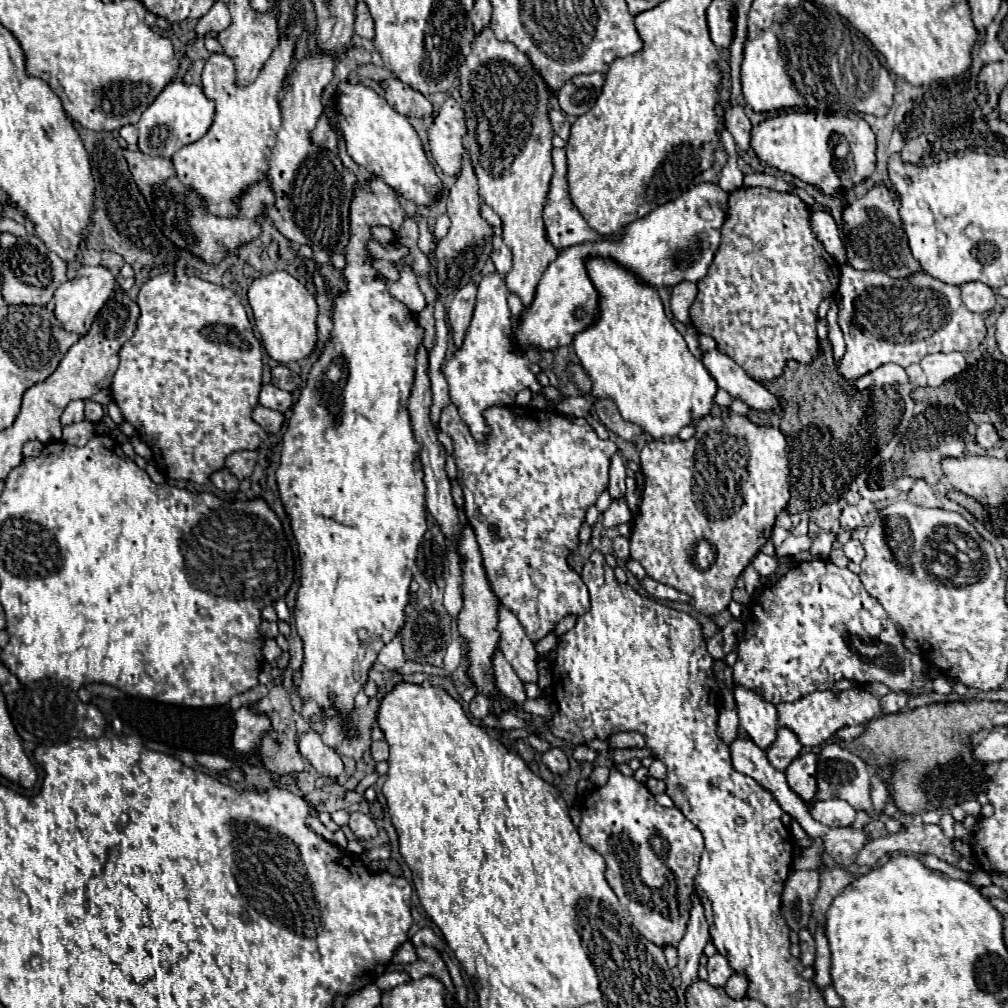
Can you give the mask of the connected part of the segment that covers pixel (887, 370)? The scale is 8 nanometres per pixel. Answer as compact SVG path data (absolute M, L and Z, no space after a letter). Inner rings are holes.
M884 364L880 368L876 368L874 372L858 378L854 382L854 386L858 390L866 390L872 386L892 386L892 384L906 384L908 382L908 374L902 366L898 364Z

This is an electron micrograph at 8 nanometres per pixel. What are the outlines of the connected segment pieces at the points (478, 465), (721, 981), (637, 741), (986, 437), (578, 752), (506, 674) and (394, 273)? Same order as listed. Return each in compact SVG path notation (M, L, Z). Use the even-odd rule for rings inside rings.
M450 402L442 410L440 428L454 440L458 484L464 492L464 512L480 544L488 582L500 604L516 614L528 638L536 642L552 632L554 624L564 616L582 616L590 608L588 588L566 564L566 558L580 542L578 530L586 508L596 504L596 498L608 486L606 468L610 466L610 454L616 454L618 448L612 440L600 440L584 418L568 420L554 410L548 410L546 418L546 412L530 406L492 406L484 410L484 420L490 432L484 442L478 442Z
M720 954L708 958L706 968L708 968L708 984L712 984L714 988L724 988L728 978L734 974L734 970L728 966L728 960Z
M622 732L608 738L614 748L644 748L646 740L640 732Z
M988 422L978 424L978 428L976 428L976 442L978 442L982 448L990 450L990 448L996 446L998 440L1000 440L1000 436L996 438L996 428L994 428L992 424L988 424Z
M578 745L573 753L573 757L578 761L590 762L592 763L598 755L598 752L592 750L586 745Z
M496 650L494 656L492 656L492 674L494 674L496 688L504 696L508 696L516 704L526 700L526 694L524 694L520 678L516 676L516 672L512 672L512 666L508 664L508 660L504 658L504 654L500 650Z
M378 258L378 260L374 260L374 268L376 268L384 278L388 278L390 282L396 282L396 280L400 278L394 262L388 260L388 258Z

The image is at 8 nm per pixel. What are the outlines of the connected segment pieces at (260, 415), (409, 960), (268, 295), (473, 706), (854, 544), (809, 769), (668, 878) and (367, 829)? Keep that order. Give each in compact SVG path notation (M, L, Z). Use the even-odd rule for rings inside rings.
M256 406L252 410L252 420L256 424L260 424L266 432L278 432L282 428L282 422L284 422L284 416L276 410L270 410L270 408L264 408L264 406Z
M408 940L404 946L400 946L400 948L396 950L392 964L402 964L402 966L406 966L406 964L414 964L414 962L416 962L416 948L414 948L414 944Z
M270 272L256 278L248 288L248 302L254 314L256 328L262 336L262 346L280 364L306 358L316 344L318 306L314 296L288 272Z
M476 694L474 700L470 702L470 712L478 720L486 718L490 714L490 698L486 694Z
M848 540L848 542L844 544L844 554L846 554L852 562L860 564L862 558L864 558L864 548L862 548L862 544L860 544L858 540Z
M802 752L788 768L786 768L788 786L796 792L806 806L812 804L816 796L816 754Z
M612 766L608 784L594 790L586 798L578 832L580 838L606 860L606 880L620 904L632 914L638 932L660 948L676 946L686 932L692 910L694 880L700 856L704 852L700 830L678 808L658 806L642 782L638 782L634 776L624 776L616 766Z
M352 812L348 826L358 840L370 840L370 838L376 838L376 834L378 834L374 820L362 812Z

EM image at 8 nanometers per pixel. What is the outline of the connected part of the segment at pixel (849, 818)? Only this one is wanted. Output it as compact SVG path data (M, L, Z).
M832 798L832 800L826 800L826 802L816 802L814 808L810 810L812 818L826 824L826 826L832 826L832 828L838 828L838 826L852 826L854 820L856 820L856 810L840 800L840 798Z

